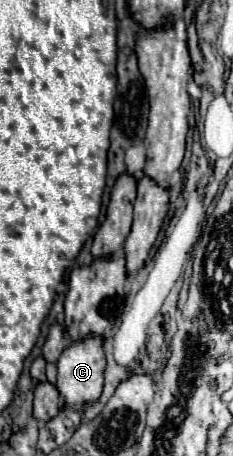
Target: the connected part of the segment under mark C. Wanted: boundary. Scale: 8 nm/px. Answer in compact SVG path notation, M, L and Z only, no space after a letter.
M89 335L79 341L69 341L65 351L61 353L57 361L57 389L65 397L67 407L83 409L85 405L93 403L103 389L103 371L105 371L105 351L103 351L103 339Z

